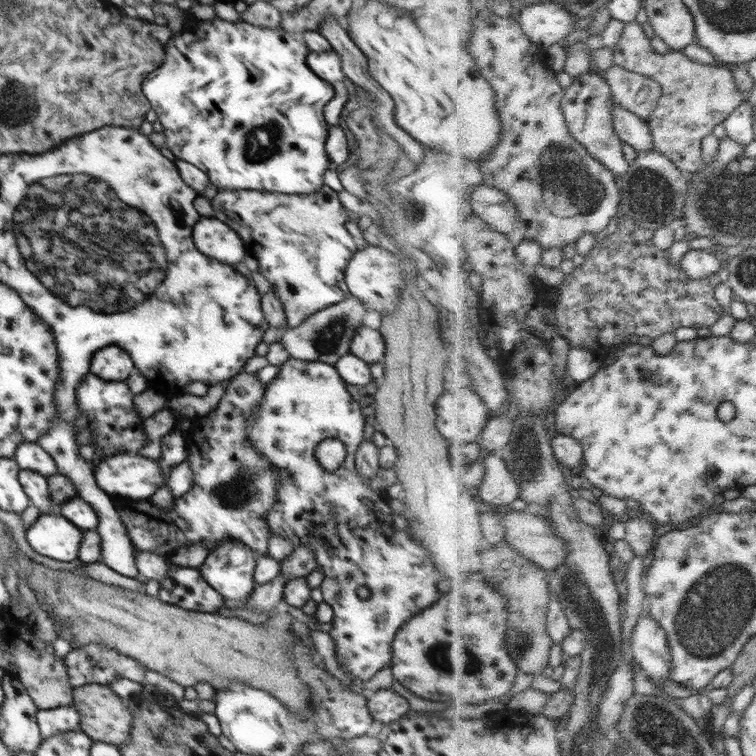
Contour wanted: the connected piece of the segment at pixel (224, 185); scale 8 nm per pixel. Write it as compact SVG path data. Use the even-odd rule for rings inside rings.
M216 16L210 22L200 22L190 32L178 36L174 33L165 41L164 52L163 63L143 80L141 88L163 126L163 133L166 136L164 146L168 147L176 158L185 160L206 172L211 184L219 190L282 192L282 194L296 195L318 192L324 186L322 176L330 167L330 157L325 149L329 124L325 121L323 110L324 105L334 98L338 86L322 80L312 72L311 68L308 68L307 58L310 50L306 44L295 40L279 27L271 29L255 26L243 20L229 22Z

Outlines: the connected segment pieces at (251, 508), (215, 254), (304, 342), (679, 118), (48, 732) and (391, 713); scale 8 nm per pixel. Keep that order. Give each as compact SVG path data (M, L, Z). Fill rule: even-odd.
M241 371L238 373L234 378L230 378L228 385L225 389L224 394L222 395L221 400L217 404L216 408L212 411L210 411L207 414L207 418L211 420L209 422L209 427L202 428L202 441L201 440L196 440L196 441L190 441L188 440L188 456L187 460L188 463L190 463L190 467L192 467L192 473L195 474L195 482L192 488L190 488L190 491L188 491L186 494L183 494L181 497L174 498L174 506L170 509L164 509L162 507L159 507L158 505L151 504L149 500L144 500L144 499L135 499L135 500L128 500L128 499L116 499L114 498L114 503L115 503L115 508L116 512L118 512L118 516L123 520L125 527L126 527L126 532L128 532L128 537L130 538L133 546L134 546L134 551L135 552L152 552L154 554L164 554L164 550L160 550L160 546L156 546L156 538L154 538L154 533L152 530L152 524L148 522L148 525L142 524L142 528L140 526L136 526L138 530L134 530L132 528L132 518L136 516L138 518L138 514L154 514L154 516L160 516L160 514L156 514L156 510L158 512L164 512L164 520L166 520L166 524L172 524L172 528L176 528L176 534L172 534L172 542L170 542L170 550L166 550L166 552L174 552L178 549L187 549L187 546L190 544L203 544L206 546L206 550L212 550L212 548L216 548L220 542L224 542L224 540L238 540L238 542L241 542L242 544L246 544L252 552L254 552L255 555L257 556L266 556L268 552L268 546L269 546L269 536L271 535L270 533L270 528L268 528L268 511L272 510L272 505L276 503L276 495L278 495L278 487L279 487L279 474L280 470L278 468L274 468L260 452L256 452L256 448L248 442L248 423L250 423L250 417L254 417L256 415L256 409L260 407L260 401L264 399L264 391L266 391L266 384L262 384L260 380L258 380L258 376L256 376L255 373L247 373L244 371Z
M200 218L192 230L192 239L202 254L222 264L236 268L237 263L244 261L246 250L241 237L216 218Z
M351 295L342 301L318 310L308 316L300 326L286 328L283 332L281 346L292 359L301 361L324 361L333 365L345 354L350 353L352 338L362 326L362 318L366 316L366 307L358 297Z
M639 20L627 23L622 41L615 47L615 64L663 84L663 98L648 120L655 136L656 149L668 155L689 175L702 171L706 166L702 156L704 138L712 134L718 124L725 124L744 104L744 94L739 90L735 71L715 63L695 62L684 51L670 50L669 53L659 54Z
M60 706L52 710L39 710L37 724L41 738L45 740L56 733L79 728L81 720L76 706Z
M380 689L375 693L369 693L367 708L371 718L382 725L398 721L410 710L406 698L390 689Z

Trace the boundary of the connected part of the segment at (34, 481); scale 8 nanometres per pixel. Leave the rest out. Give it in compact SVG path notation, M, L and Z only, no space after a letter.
M19 469L18 479L26 495L30 497L30 502L38 507L40 514L58 512L59 506L50 498L46 476L33 470Z

